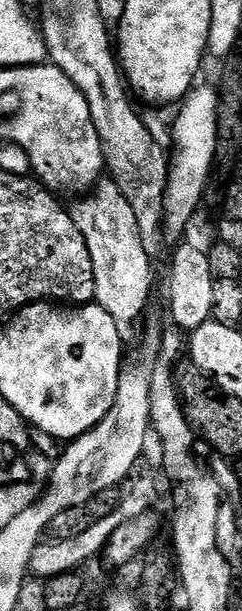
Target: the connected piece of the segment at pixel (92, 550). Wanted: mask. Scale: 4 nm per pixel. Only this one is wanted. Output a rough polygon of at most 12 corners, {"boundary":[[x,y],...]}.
{"boundary":[[152,480],[125,488],[108,517],[75,537],[40,543],[29,572],[40,581],[97,558],[114,531],[149,512]]}

